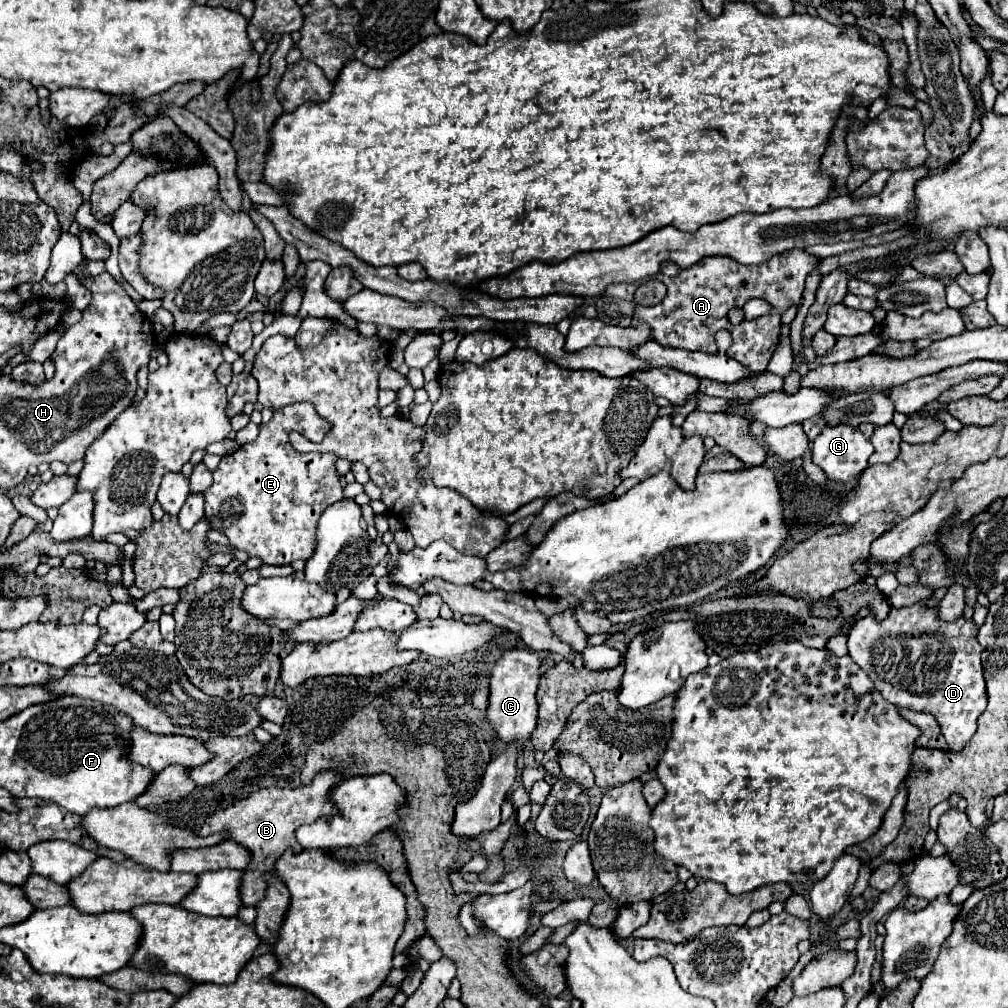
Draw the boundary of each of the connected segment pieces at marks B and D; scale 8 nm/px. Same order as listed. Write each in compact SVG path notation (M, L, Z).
M321 770L311 780L311 786L263 788L246 798L247 802L245 802L246 799L243 799L227 807L232 810L234 816L222 831L227 832L231 840L243 844L245 848L249 848L253 852L251 864L245 870L243 886L241 886L243 906L255 906L259 900L263 900L265 890L269 886L269 882L263 878L263 874L275 874L275 862L287 848L292 848L296 852L303 850L295 838L295 830L299 826L311 824L321 816L339 814L339 810L335 810L335 804L329 800L329 792L337 786L337 782L343 782L343 780L347 780L347 778L341 776L339 772Z
M917 602L907 608L891 608L885 620L875 620L875 614L859 620L849 632L847 650L885 700L895 706L933 714L941 724L951 752L959 752L975 734L977 718L987 706L977 632L979 626L973 620L961 616L945 622L937 618L937 608Z

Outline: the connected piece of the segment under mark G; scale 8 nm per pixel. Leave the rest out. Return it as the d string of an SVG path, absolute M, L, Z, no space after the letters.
M837 424L825 426L813 440L813 462L837 482L855 480L873 454L871 442L859 428Z

